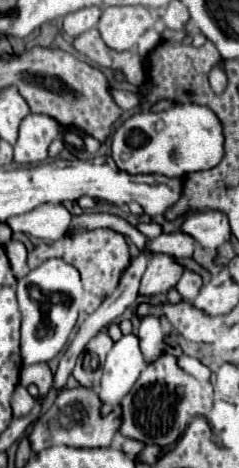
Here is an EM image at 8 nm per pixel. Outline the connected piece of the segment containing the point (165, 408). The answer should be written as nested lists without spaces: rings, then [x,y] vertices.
[[[161,355],[155,363],[149,363],[135,387],[125,395],[121,403],[121,427],[119,433],[141,441],[145,445],[169,447],[185,431],[187,423],[203,415],[213,401],[213,387],[209,381],[197,381],[177,367],[173,355]]]

